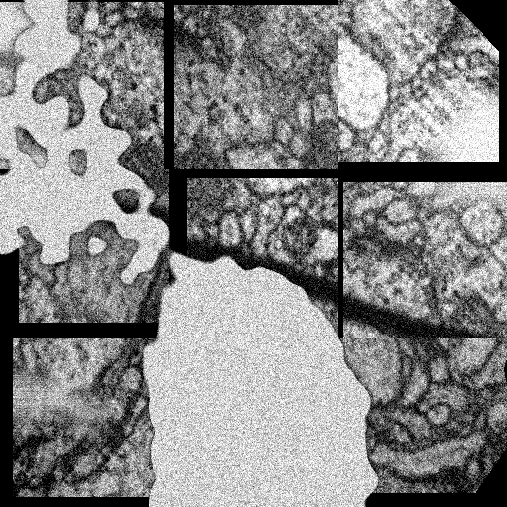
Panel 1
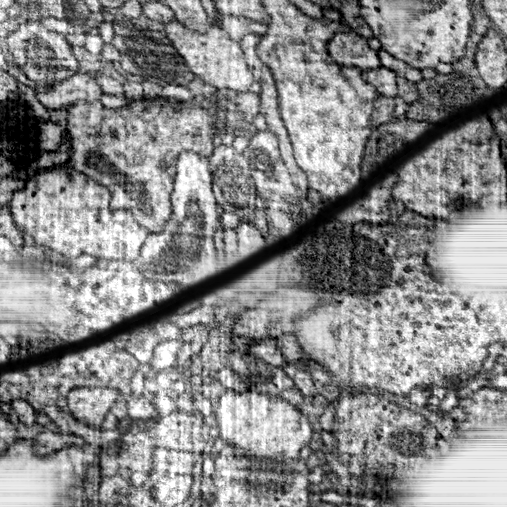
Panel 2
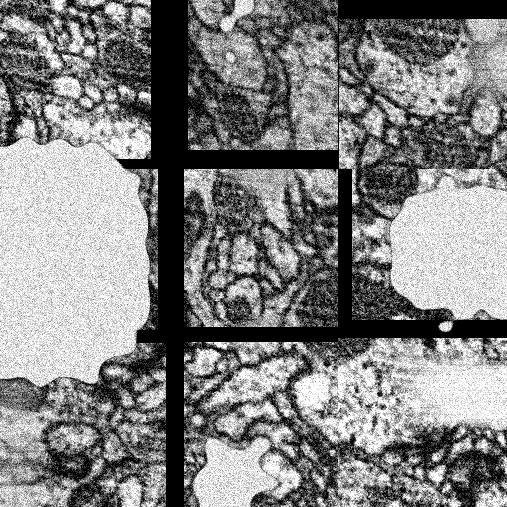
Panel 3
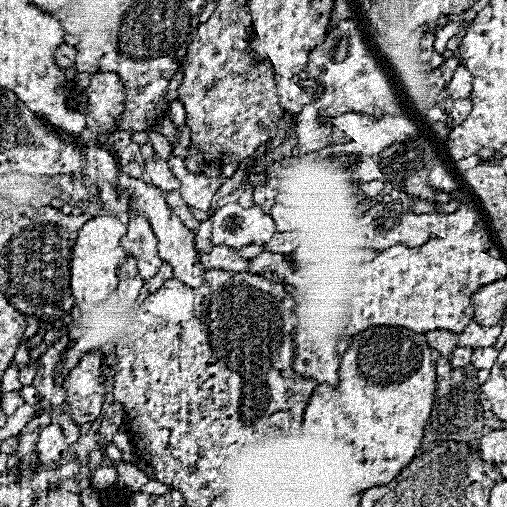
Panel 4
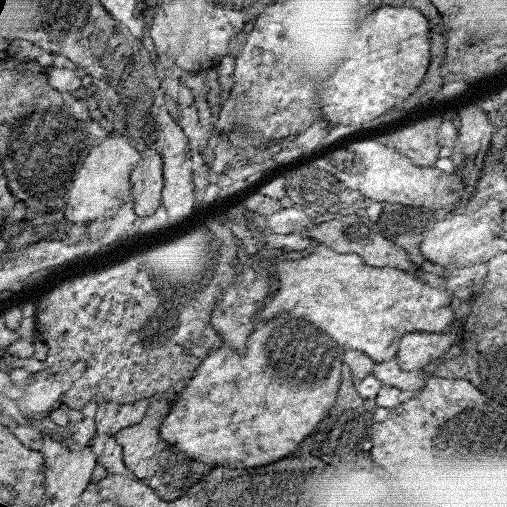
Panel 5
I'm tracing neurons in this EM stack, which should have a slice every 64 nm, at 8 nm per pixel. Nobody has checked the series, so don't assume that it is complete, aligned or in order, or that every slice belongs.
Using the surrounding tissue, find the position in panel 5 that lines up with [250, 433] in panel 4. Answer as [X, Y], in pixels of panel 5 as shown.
[144, 354]

